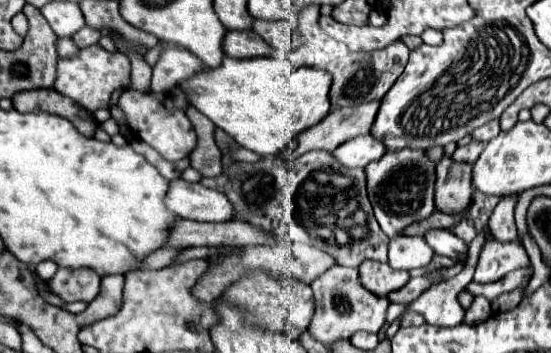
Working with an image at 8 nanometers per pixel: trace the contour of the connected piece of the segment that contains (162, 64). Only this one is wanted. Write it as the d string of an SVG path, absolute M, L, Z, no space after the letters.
M166 45L154 65L150 91L152 93L170 91L174 85L178 85L184 79L188 79L190 75L198 73L202 67L204 67L204 63L200 63L200 59L196 59L194 53L174 47L174 45Z

